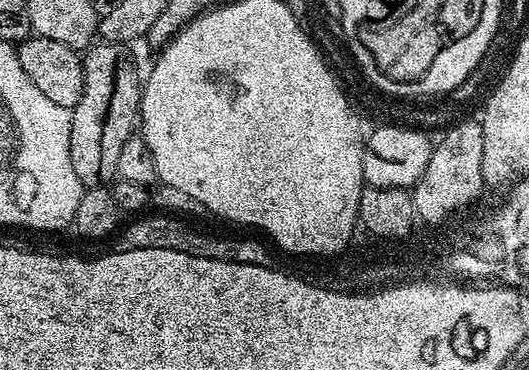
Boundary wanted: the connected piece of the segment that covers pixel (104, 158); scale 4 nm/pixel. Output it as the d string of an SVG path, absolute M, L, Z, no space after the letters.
M100 41L92 45L83 56L84 91L81 93L80 103L71 112L70 154L73 170L85 188L103 186L115 178L121 148L133 136L140 119L142 75L139 75L129 49L129 46L121 42Z

